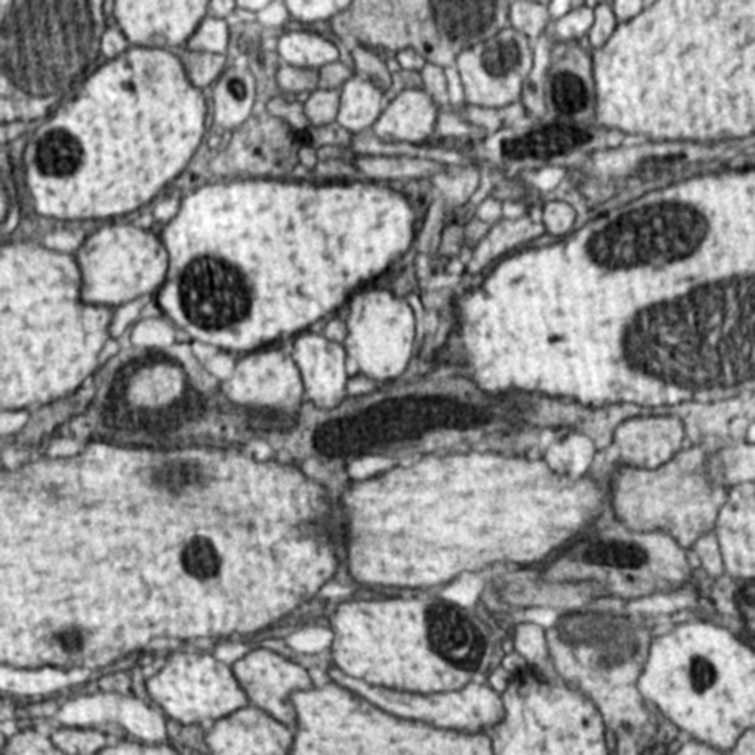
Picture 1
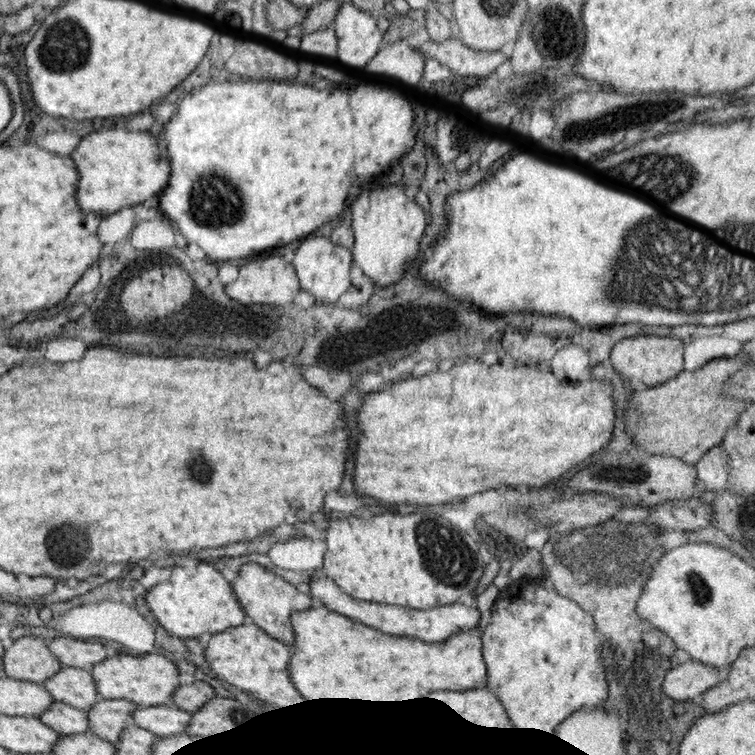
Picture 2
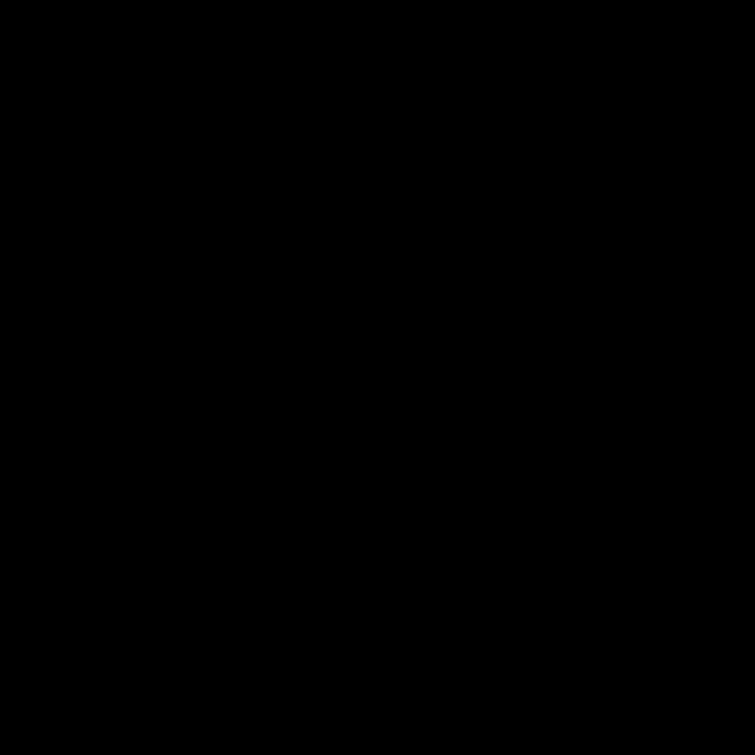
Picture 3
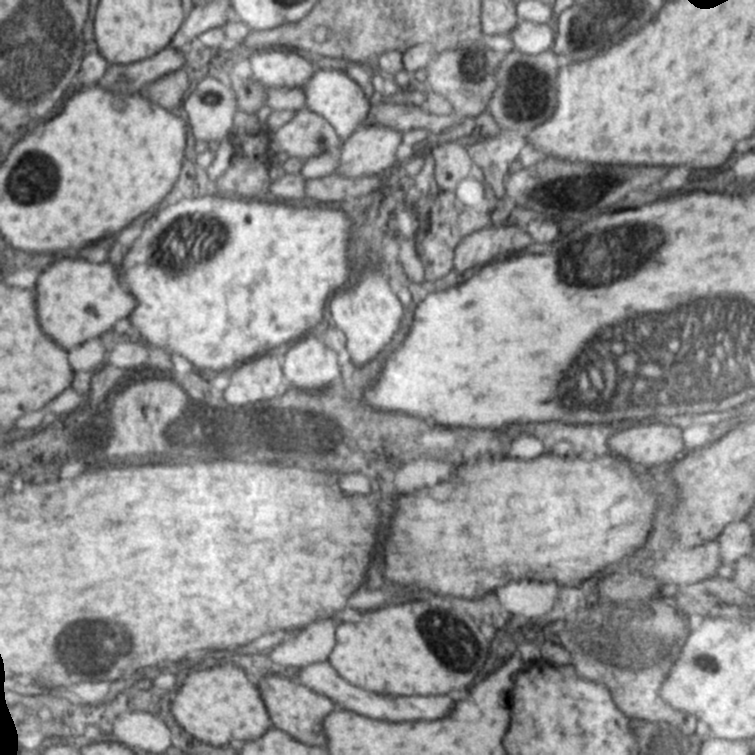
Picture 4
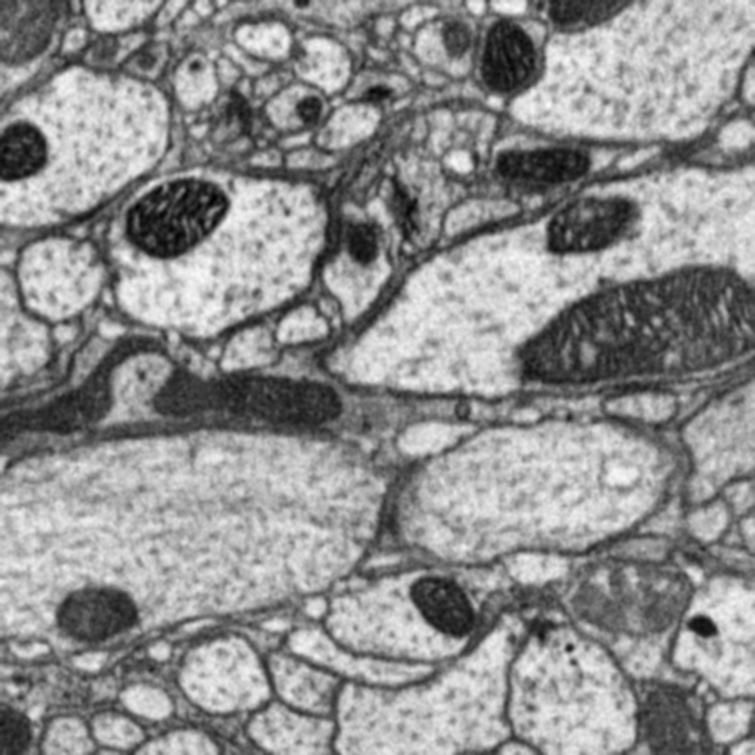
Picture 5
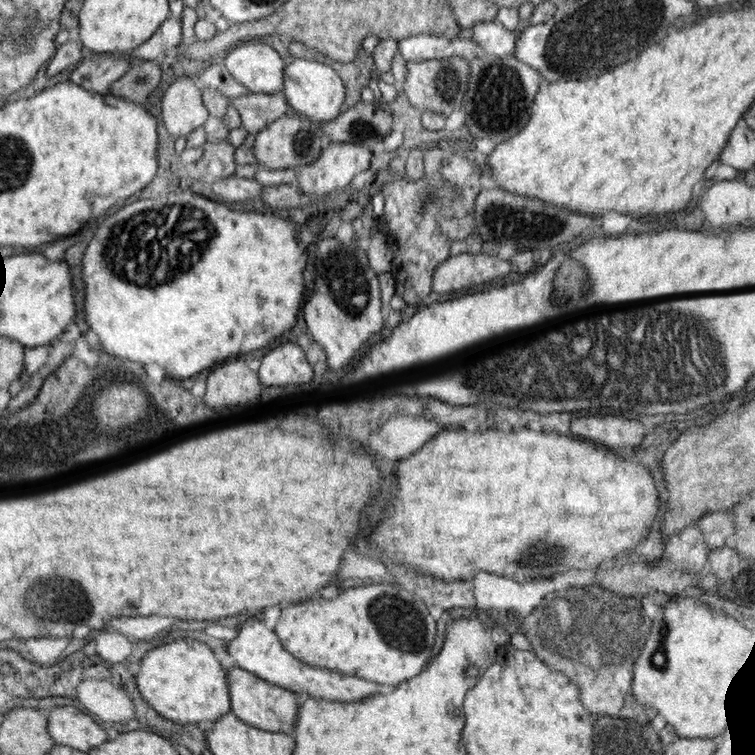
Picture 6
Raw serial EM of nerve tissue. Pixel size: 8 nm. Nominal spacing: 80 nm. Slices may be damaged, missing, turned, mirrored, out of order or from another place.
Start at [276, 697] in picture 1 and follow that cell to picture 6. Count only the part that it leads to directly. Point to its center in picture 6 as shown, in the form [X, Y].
[272, 709]

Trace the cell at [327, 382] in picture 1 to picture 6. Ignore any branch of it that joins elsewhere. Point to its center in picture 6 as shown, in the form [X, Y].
[287, 366]

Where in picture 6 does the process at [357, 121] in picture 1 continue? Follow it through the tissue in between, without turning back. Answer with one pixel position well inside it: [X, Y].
[312, 88]

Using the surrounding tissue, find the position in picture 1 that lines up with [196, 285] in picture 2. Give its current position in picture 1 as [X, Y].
[196, 379]

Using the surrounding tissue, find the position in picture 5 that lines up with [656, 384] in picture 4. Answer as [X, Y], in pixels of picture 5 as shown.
[646, 349]

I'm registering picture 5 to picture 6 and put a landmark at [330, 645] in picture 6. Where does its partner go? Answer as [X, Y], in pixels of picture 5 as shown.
[378, 629]

